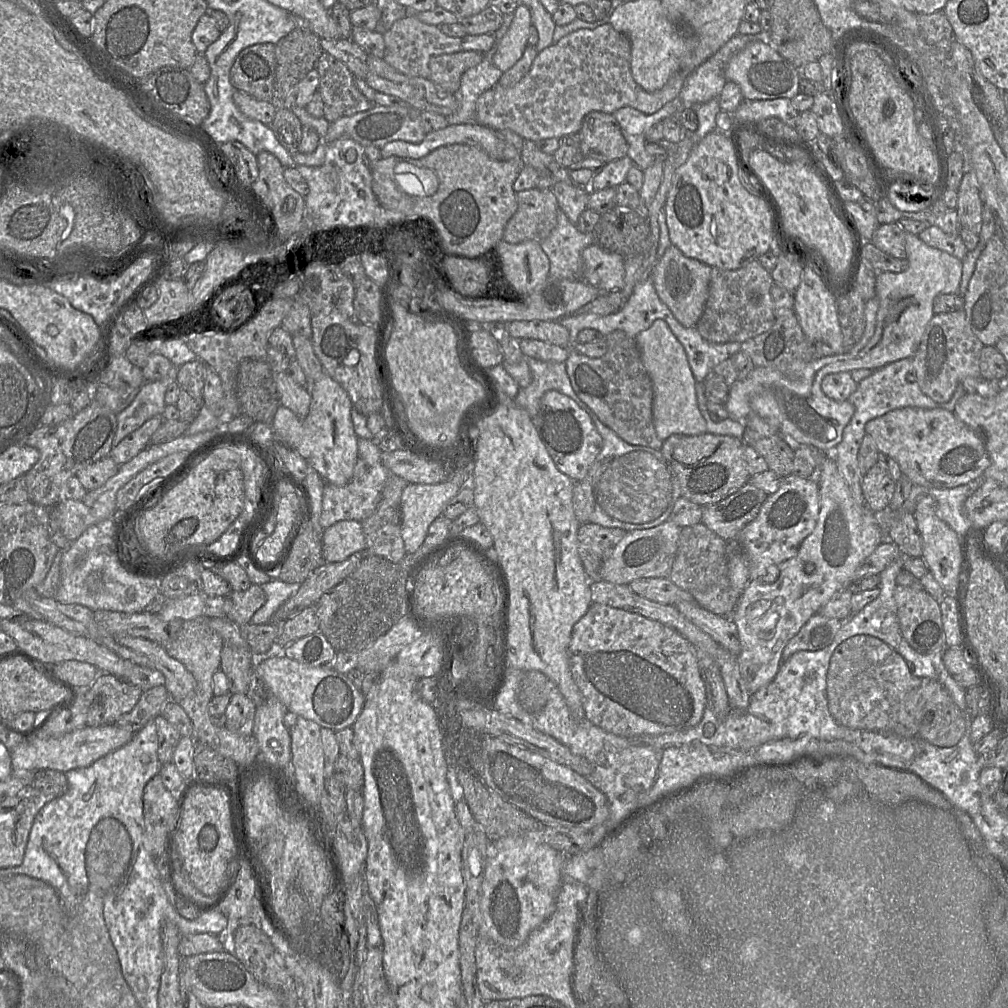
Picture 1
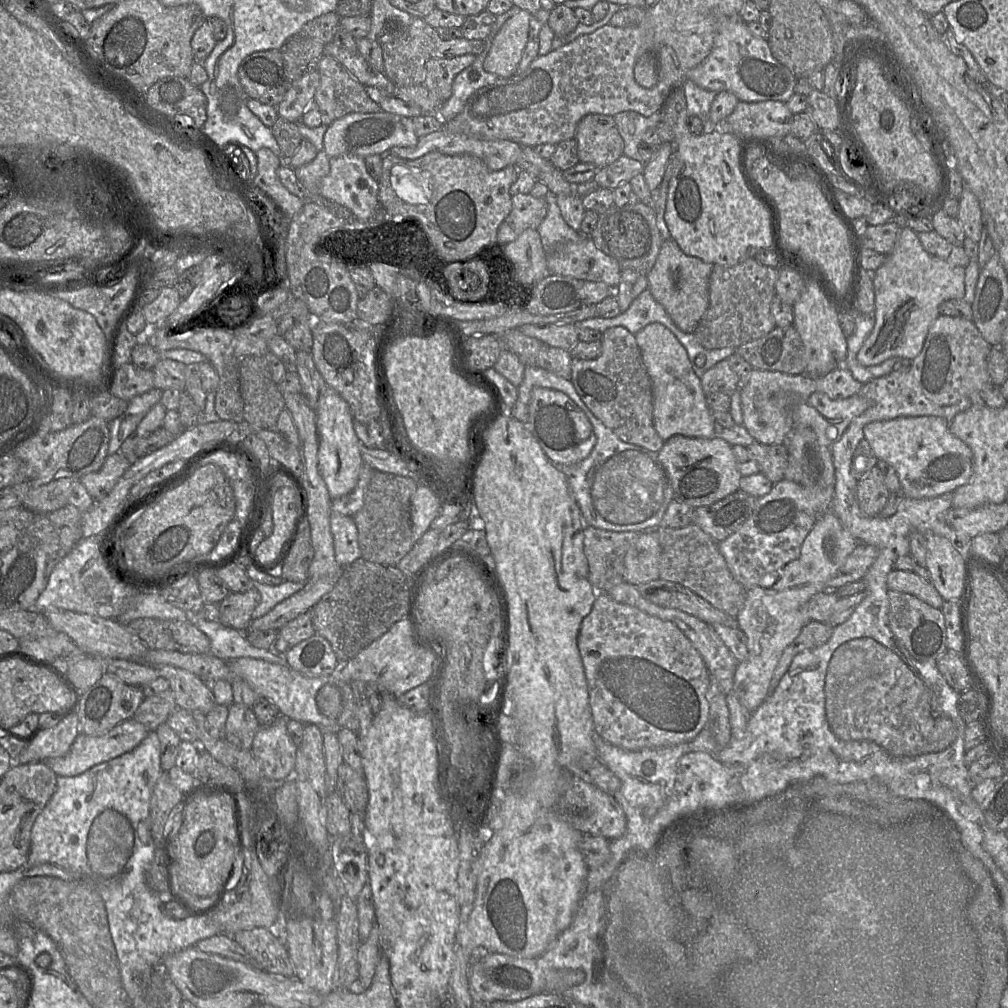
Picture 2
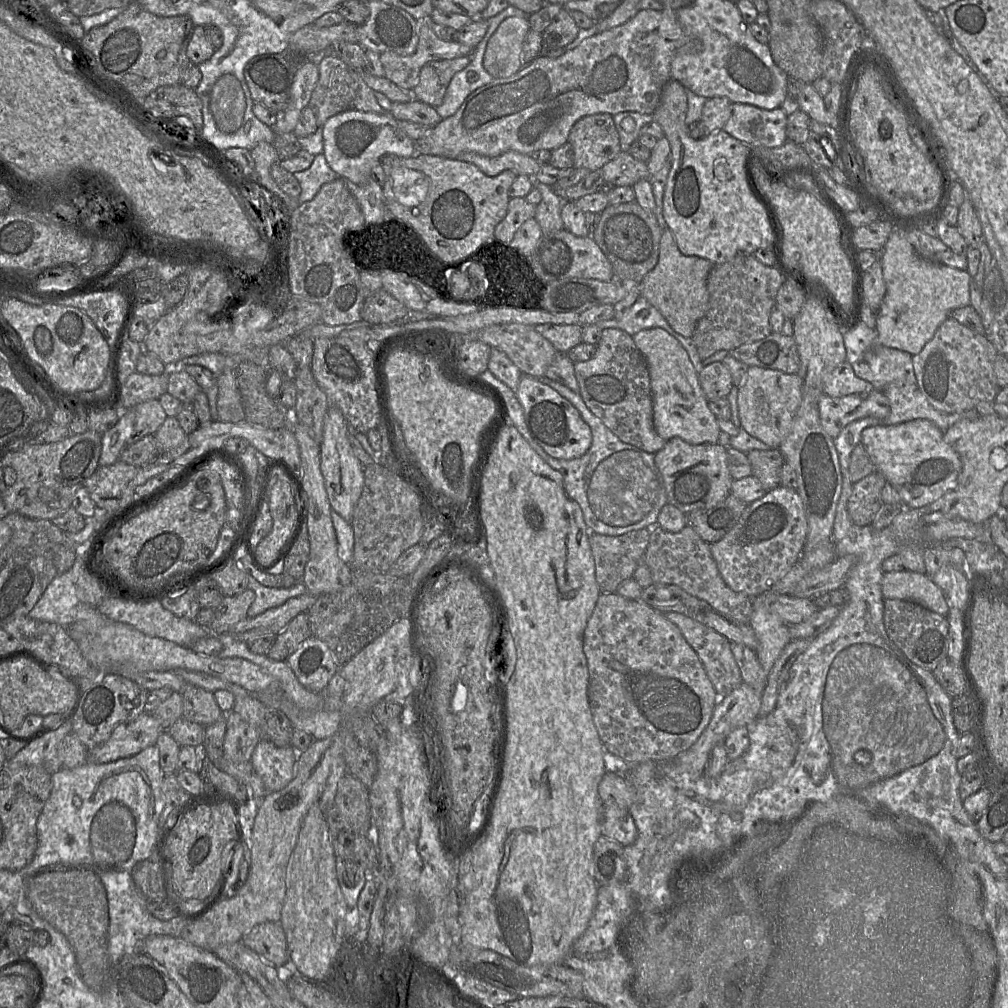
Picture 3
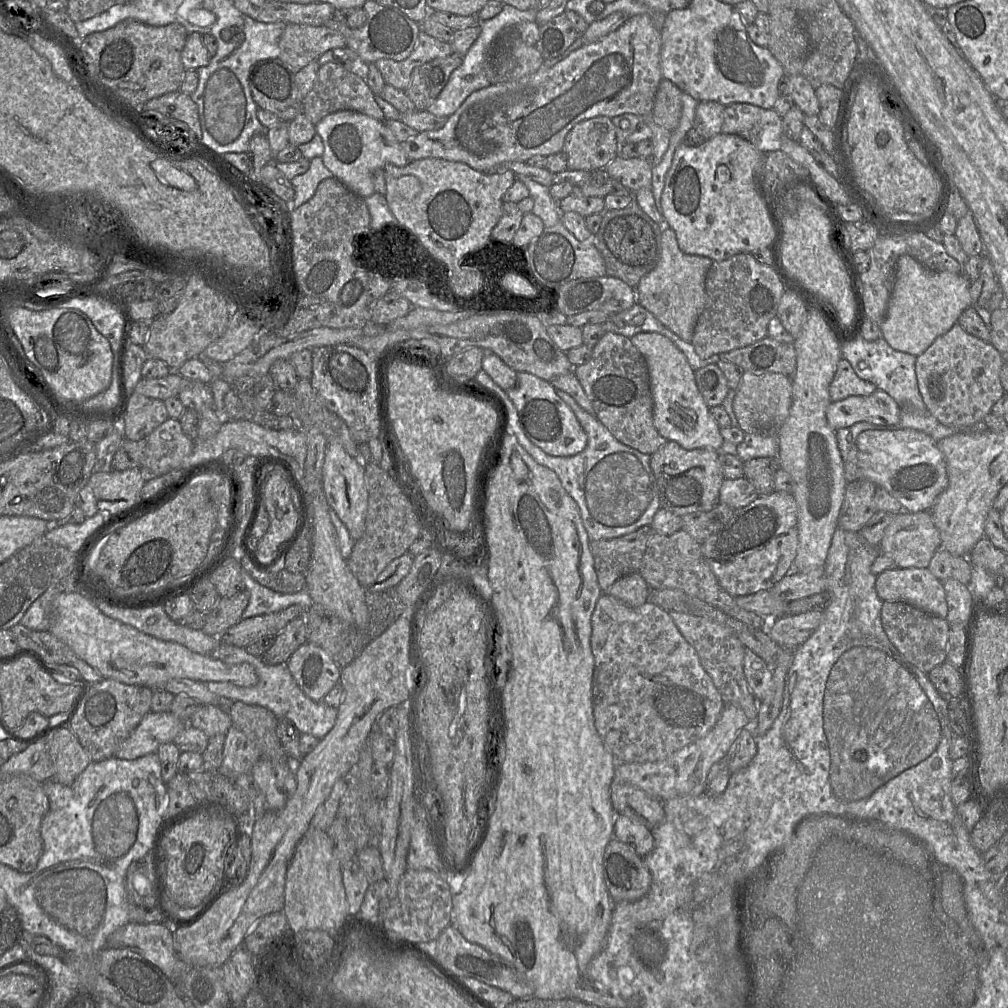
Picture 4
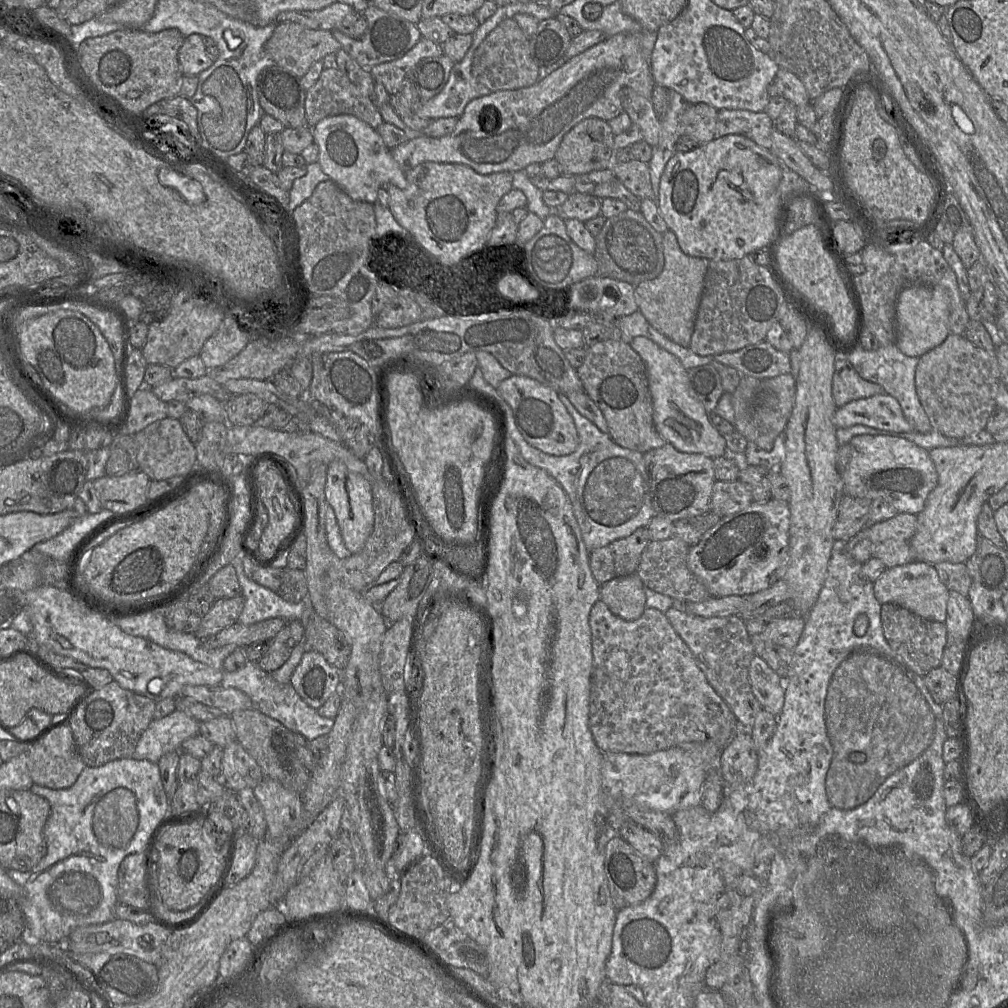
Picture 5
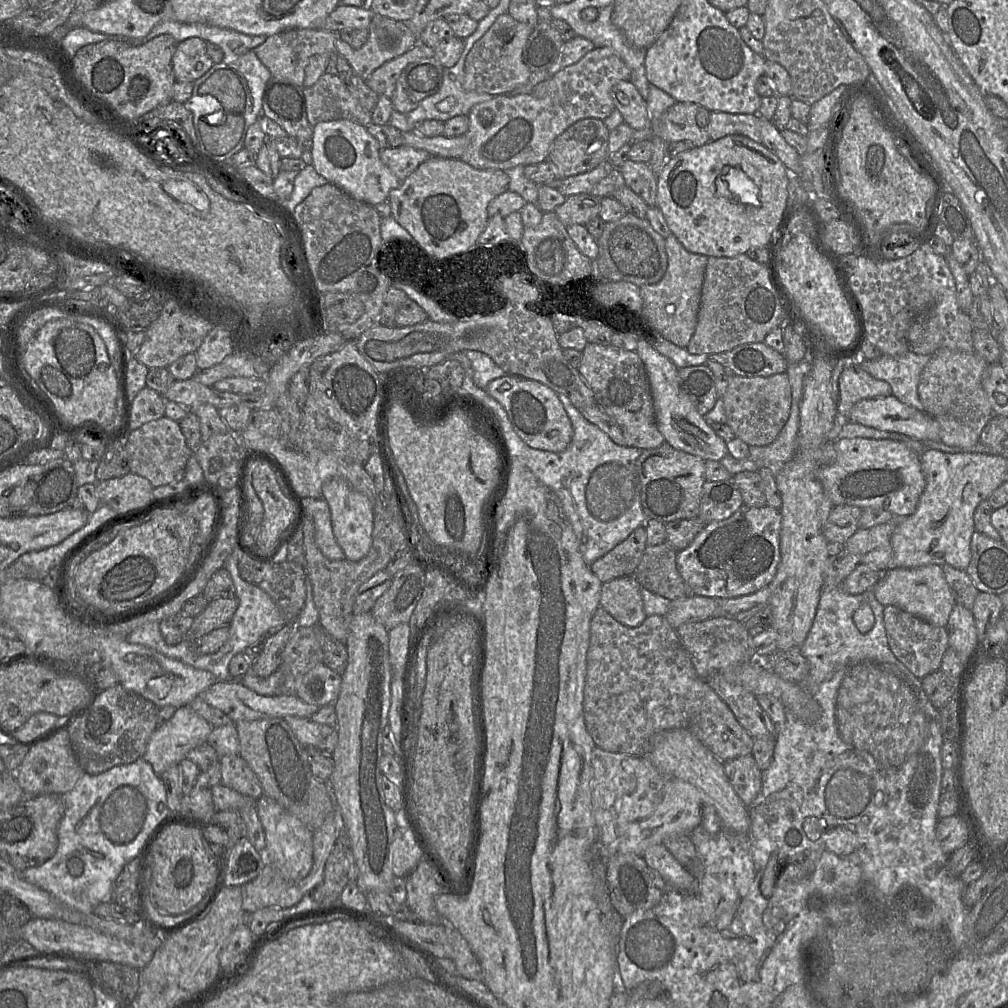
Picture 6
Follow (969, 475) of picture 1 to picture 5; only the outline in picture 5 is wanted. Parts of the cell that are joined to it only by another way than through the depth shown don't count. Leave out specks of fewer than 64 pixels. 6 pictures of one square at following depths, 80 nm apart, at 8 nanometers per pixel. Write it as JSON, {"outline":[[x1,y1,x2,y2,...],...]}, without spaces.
{"outline":[[856,435,851,438,849,444,851,446,851,458,846,469,840,475,842,490,845,495,866,498,871,501,882,498,892,504,898,513,917,515,924,509,928,494,938,482,937,471,928,450,904,438,886,435]]}

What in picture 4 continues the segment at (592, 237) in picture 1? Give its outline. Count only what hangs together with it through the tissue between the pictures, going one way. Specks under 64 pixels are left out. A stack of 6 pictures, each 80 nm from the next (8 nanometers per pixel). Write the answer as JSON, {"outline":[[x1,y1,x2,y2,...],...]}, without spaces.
{"outline":[[517,175,516,179,522,181,529,190,529,196,534,200,533,214,543,221,545,227,551,227,561,221,562,212,558,202,550,195,550,187,542,185,524,175]]}

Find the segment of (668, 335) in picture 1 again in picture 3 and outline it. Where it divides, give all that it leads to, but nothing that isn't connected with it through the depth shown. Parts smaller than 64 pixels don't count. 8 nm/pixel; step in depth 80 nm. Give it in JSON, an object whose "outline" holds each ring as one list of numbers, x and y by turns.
{"outline":[[663,328,644,329,632,336,646,360,652,391,654,428,665,441,679,437,692,445,718,444,721,429,709,408,698,373,680,342]]}

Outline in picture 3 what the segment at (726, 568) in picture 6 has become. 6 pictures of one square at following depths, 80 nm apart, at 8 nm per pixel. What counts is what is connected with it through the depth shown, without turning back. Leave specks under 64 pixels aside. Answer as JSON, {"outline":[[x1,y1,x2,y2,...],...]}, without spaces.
{"outline":[[779,485,778,487,772,489,771,491,768,491,764,495,764,497,749,504,744,513,742,514,741,518,739,519,739,521,734,525,734,527,722,539,715,543,710,544,710,550,717,564,718,570,726,585,735,592,743,593,751,597,756,597,770,590,797,563,804,549,807,533,808,522,806,518,806,513,803,506,803,502,797,490]]}

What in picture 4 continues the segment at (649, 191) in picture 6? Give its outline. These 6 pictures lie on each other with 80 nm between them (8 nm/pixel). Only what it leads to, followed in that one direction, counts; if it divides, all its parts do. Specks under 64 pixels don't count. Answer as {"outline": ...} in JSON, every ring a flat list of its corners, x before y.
{"outline":[[617,155,604,169,632,193,644,187,651,187,652,164,649,159,627,159]]}

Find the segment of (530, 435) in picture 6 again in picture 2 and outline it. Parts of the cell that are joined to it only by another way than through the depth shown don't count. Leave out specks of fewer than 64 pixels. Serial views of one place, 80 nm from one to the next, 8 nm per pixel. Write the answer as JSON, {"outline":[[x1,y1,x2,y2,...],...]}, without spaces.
{"outline":[[537,387,532,390,525,424,552,463,580,462,596,444,596,435,586,414,565,393,555,389]]}

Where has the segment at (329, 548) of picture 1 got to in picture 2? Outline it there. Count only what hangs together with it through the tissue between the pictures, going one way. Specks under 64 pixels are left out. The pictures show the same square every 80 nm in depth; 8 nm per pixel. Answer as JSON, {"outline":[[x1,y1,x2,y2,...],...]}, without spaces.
{"outline":[[331,511,330,529,333,536,335,559,341,567,348,566,361,558,357,526,352,516]]}

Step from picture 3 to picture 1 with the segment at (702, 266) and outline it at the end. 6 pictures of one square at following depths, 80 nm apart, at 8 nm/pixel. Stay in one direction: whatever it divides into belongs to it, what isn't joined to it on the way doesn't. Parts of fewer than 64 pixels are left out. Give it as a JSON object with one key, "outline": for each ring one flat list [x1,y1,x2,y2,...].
{"outline":[[674,245,668,247,654,265,651,279,655,290,661,301,684,327,695,327,704,312,709,295,711,269,712,267,707,264,686,257]]}

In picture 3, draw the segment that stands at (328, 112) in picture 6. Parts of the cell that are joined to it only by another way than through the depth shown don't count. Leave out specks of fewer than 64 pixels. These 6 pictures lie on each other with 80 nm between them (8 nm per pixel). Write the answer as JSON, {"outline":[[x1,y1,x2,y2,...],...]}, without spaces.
{"outline":[[334,55,320,57,317,61,317,66,319,78,308,106,316,115,318,127,323,126,330,117,347,110,359,110,377,114,386,113,375,98,375,91,364,82,357,70,350,68]]}

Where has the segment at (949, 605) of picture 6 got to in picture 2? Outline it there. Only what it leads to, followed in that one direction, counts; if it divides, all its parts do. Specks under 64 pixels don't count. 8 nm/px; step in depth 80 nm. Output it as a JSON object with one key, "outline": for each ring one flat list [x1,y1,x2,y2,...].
{"outline":[[893,569,887,576,888,590,911,594,930,606,941,609,944,599,930,582,911,571]]}

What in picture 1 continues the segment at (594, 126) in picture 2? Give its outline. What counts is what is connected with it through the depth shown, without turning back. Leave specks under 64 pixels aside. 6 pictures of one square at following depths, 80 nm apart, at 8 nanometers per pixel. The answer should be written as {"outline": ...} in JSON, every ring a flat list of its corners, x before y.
{"outline":[[602,111,588,113,579,134,584,157,609,163,627,155,627,140,613,114]]}

